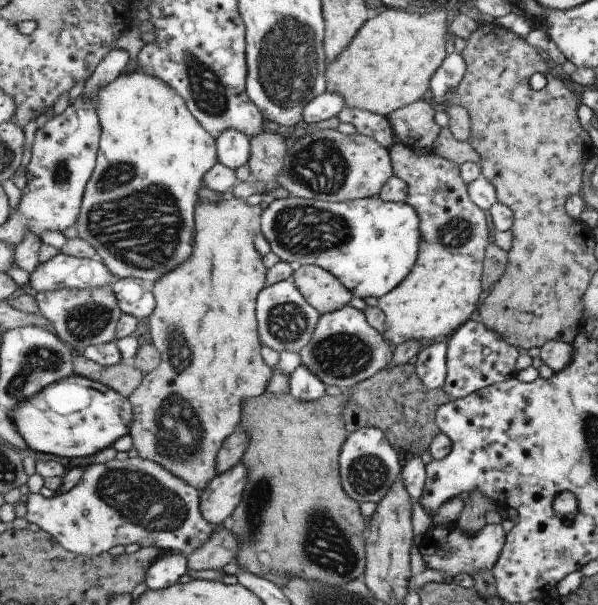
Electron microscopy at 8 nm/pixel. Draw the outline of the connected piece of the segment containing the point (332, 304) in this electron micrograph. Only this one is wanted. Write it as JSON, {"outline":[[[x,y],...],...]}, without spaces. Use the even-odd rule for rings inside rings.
{"outline":[[[315,264],[297,266],[292,280],[321,315],[343,309],[355,298],[336,274]]]}

